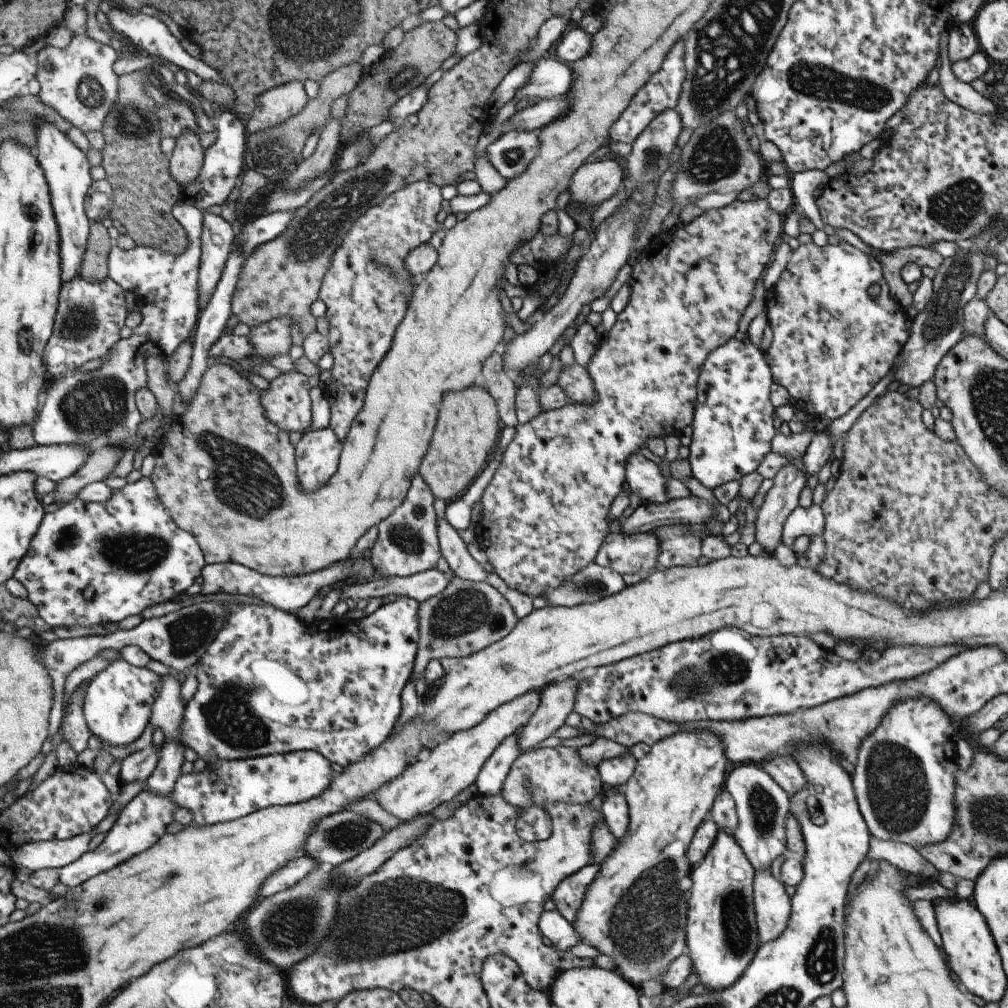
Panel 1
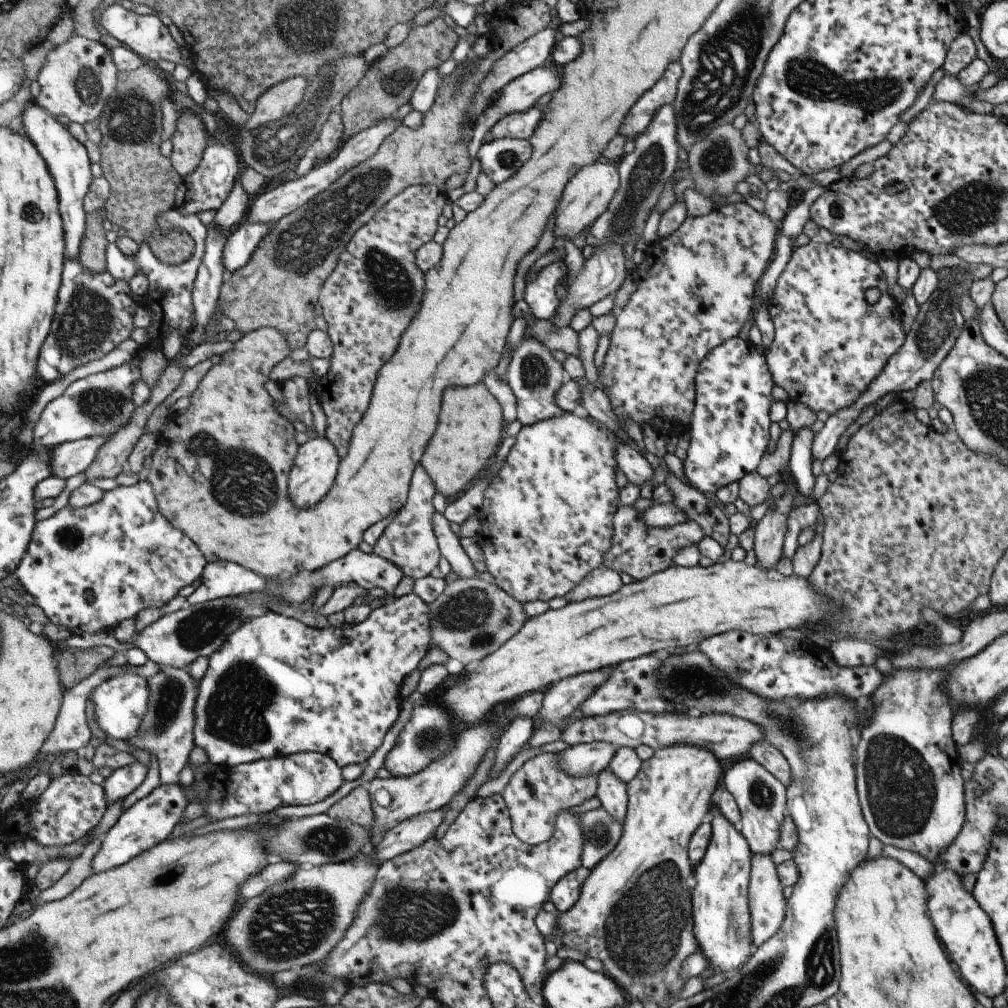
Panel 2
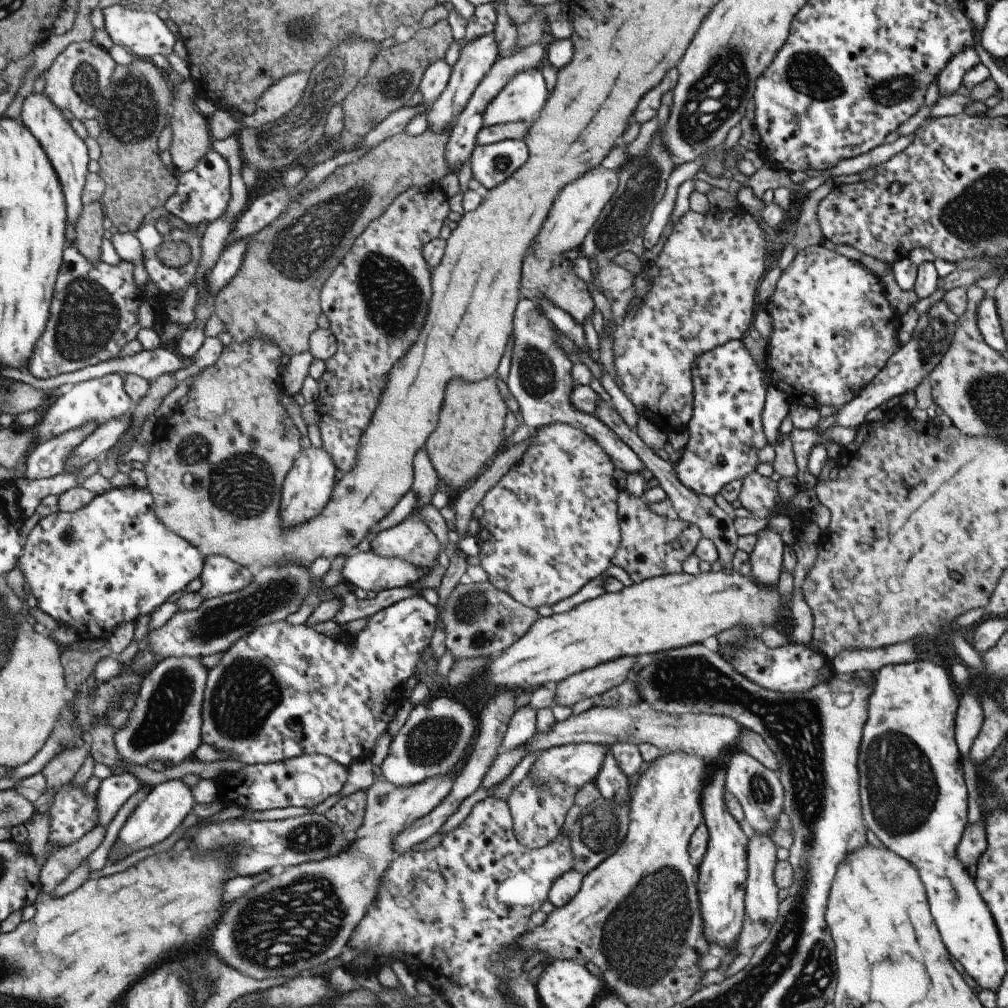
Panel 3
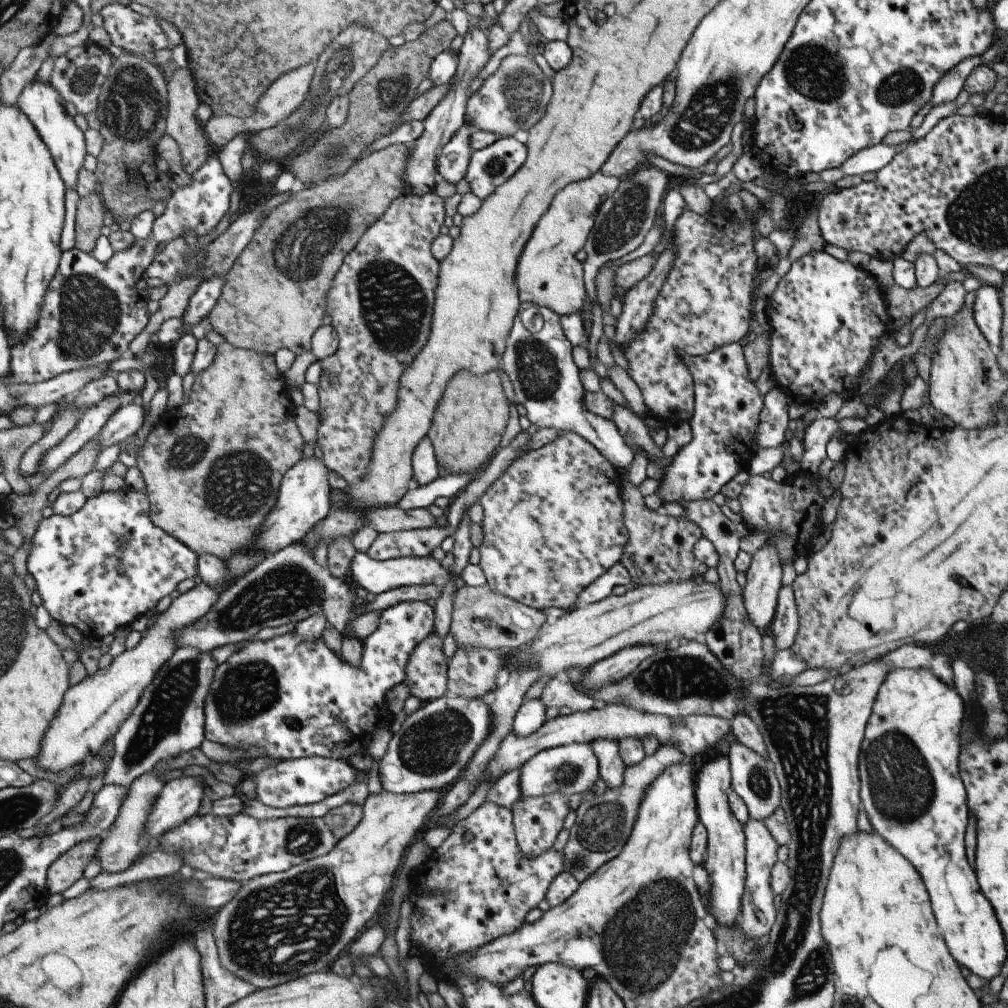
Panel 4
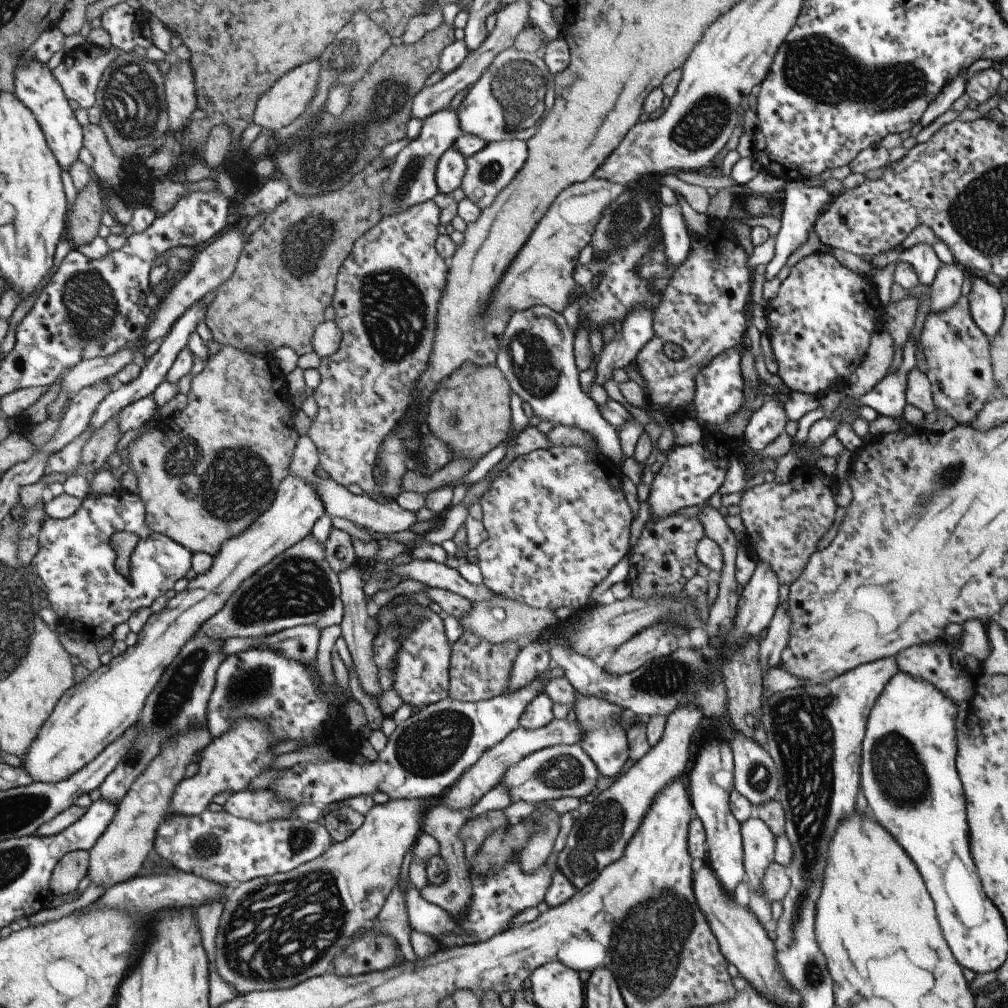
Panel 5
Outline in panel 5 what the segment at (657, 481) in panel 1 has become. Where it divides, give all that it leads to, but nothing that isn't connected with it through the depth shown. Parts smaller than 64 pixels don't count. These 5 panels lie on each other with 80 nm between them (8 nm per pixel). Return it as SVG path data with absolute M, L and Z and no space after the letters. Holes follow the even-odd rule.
M543 305L532 306L507 319L494 364L503 373L512 392L529 404L533 415L541 421L549 420L589 433L599 445L601 459L619 466L623 461L615 428L600 415L596 402L579 387L579 373L573 363L573 336L561 313Z

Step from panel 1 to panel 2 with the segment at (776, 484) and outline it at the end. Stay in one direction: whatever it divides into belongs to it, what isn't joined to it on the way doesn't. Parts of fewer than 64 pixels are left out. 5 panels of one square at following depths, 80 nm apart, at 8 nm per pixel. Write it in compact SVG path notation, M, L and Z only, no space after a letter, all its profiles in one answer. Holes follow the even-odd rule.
M789 486L785 496L779 500L774 499L775 510L769 507L761 520L756 522L752 550L757 568L773 569L776 562L782 557L786 518L791 510L791 500L796 493L797 488L793 491Z

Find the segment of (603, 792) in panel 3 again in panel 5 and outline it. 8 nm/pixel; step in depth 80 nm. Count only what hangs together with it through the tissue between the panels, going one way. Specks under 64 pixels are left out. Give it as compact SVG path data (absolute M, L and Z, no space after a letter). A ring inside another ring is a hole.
M577 691L574 692L573 710L582 734L577 744L593 761L600 776L605 778L619 776L629 764L628 740L626 730L622 727L622 713L627 713L628 710L601 697L584 695Z

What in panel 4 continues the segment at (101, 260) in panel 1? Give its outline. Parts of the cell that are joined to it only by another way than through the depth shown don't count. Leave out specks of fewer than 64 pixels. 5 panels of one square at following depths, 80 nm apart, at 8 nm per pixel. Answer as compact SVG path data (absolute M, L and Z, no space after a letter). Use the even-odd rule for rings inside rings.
M93 191L79 198L76 202L74 217L74 247L89 253L99 238L103 220L103 206L99 194Z

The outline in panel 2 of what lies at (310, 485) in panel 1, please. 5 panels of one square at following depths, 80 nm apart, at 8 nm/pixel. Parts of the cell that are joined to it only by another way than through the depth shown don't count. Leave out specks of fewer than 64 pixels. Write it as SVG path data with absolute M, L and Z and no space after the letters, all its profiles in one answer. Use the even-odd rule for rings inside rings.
M325 438L309 439L299 445L294 456L293 469L289 471L286 484L287 496L289 496L289 500L293 500L293 506L297 506L297 509L315 506L331 488L331 482L333 482L335 470L337 470L337 462L339 462L337 452Z

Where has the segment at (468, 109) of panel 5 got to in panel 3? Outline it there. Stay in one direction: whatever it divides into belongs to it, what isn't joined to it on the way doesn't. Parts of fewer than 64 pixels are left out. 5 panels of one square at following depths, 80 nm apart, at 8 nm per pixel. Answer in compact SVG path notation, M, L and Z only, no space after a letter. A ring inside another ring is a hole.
M525 69L511 77L482 110L483 127L507 123L531 123L541 112L541 104L549 96L545 80L538 69Z

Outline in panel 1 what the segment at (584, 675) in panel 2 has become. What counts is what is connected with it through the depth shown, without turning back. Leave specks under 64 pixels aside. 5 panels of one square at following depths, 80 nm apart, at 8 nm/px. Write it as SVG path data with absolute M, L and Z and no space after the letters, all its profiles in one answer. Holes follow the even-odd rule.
M571 676L539 691L538 707L530 719L517 730L517 746L521 753L534 747L544 738L551 736L564 724L563 721L567 714L573 711L578 680L579 676Z

